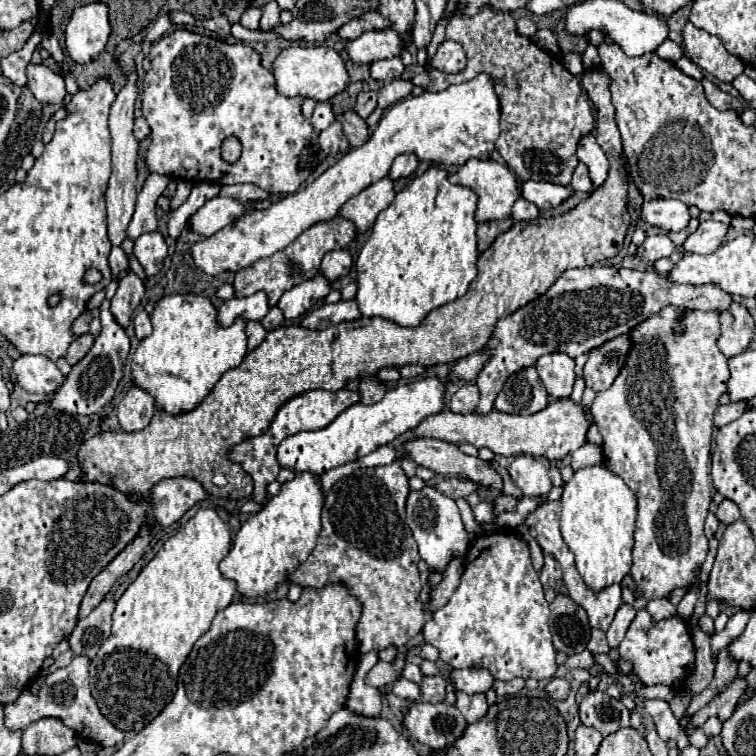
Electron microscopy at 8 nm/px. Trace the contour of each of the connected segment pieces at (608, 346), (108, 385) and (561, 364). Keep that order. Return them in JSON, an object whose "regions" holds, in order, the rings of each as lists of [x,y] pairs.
{"regions":[[[[618,335],[600,347],[594,347],[584,365],[586,387],[592,387],[594,391],[608,389],[618,377],[618,371],[624,367],[632,345],[634,343],[630,343],[630,335]]],[[[104,299],[102,305],[100,305],[100,319],[102,319],[102,333],[96,337],[92,349],[86,353],[86,357],[82,361],[78,361],[72,371],[66,375],[62,387],[58,387],[58,391],[54,391],[54,395],[46,401],[40,401],[40,403],[46,403],[58,411],[66,411],[66,413],[72,413],[72,415],[92,415],[92,413],[98,413],[102,411],[114,397],[116,393],[116,387],[118,387],[118,381],[122,379],[122,369],[124,369],[124,361],[128,357],[128,349],[130,349],[130,339],[128,335],[124,333],[124,329],[114,321],[112,313],[110,313],[110,301]]],[[[548,353],[536,361],[536,371],[554,399],[570,397],[574,387],[574,359],[566,353]]]]}

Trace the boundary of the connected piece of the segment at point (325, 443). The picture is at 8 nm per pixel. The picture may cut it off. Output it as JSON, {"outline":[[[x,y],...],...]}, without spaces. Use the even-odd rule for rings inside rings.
{"outline":[[[424,377],[412,383],[402,383],[396,389],[390,389],[378,403],[356,403],[348,407],[324,429],[300,431],[296,435],[286,437],[278,445],[276,459],[286,469],[312,471],[316,475],[322,475],[334,467],[364,457],[382,445],[388,445],[398,435],[414,429],[428,415],[440,413],[444,407],[444,393],[446,385],[438,377]]]}

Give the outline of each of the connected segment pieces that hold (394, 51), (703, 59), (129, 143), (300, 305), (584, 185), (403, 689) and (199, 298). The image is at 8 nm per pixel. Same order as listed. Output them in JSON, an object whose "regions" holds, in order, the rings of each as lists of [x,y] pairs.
{"regions":[[[[386,27],[382,31],[366,31],[346,45],[350,59],[358,65],[370,65],[380,59],[398,57],[404,47],[404,39],[392,27]]],[[[688,21],[684,25],[682,37],[690,59],[706,73],[726,83],[732,83],[734,77],[742,75],[742,61],[730,55],[716,35],[710,35]]],[[[136,73],[128,75],[126,87],[116,95],[116,101],[110,107],[110,135],[112,135],[112,175],[106,189],[106,207],[108,207],[108,237],[112,245],[120,245],[126,239],[126,227],[132,219],[136,205],[136,159],[138,159],[138,141],[132,135],[134,125],[134,101],[138,95]]],[[[316,275],[314,279],[306,279],[300,285],[286,291],[280,297],[278,307],[284,311],[286,319],[298,319],[304,313],[308,313],[318,301],[322,301],[330,291],[330,281],[324,275]]],[[[578,163],[576,171],[574,171],[572,189],[574,189],[574,191],[586,191],[586,193],[590,193],[590,191],[594,189],[592,179],[590,179],[590,175],[588,175],[588,167],[586,167],[584,163]]],[[[400,677],[400,679],[394,683],[392,693],[396,693],[396,695],[402,697],[402,699],[408,699],[408,701],[420,701],[420,687],[418,687],[418,683],[408,681],[408,679],[404,679],[404,677]]],[[[176,293],[176,295],[166,295],[158,301],[158,305],[154,307],[152,313],[152,335],[142,339],[134,359],[132,359],[132,377],[134,377],[134,385],[142,387],[144,391],[148,391],[154,401],[156,407],[170,413],[170,415],[178,415],[184,411],[194,409],[214,387],[214,383],[222,377],[222,373],[226,373],[228,369],[234,369],[242,363],[244,355],[246,355],[246,321],[244,319],[236,319],[230,327],[222,327],[216,319],[218,311],[212,305],[212,301],[204,295],[194,295],[194,293]]]]}

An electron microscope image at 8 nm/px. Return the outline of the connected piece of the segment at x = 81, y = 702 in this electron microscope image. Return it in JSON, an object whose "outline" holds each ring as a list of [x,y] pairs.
{"outline":[[[74,657],[68,667],[56,669],[50,673],[38,693],[34,695],[30,689],[22,691],[22,695],[4,707],[4,727],[10,731],[24,731],[30,723],[36,723],[42,717],[54,717],[60,719],[64,725],[68,725],[80,739],[92,739],[100,743],[102,747],[114,747],[122,743],[124,733],[116,729],[98,709],[92,693],[90,693],[90,679],[88,679],[88,657]]]}

